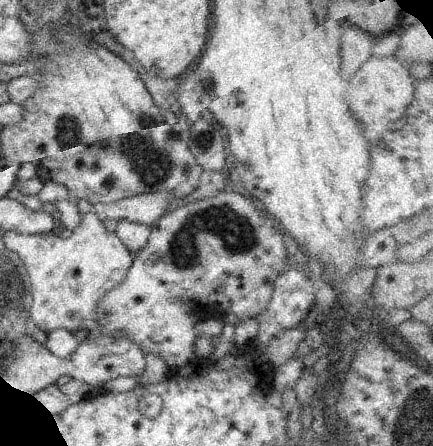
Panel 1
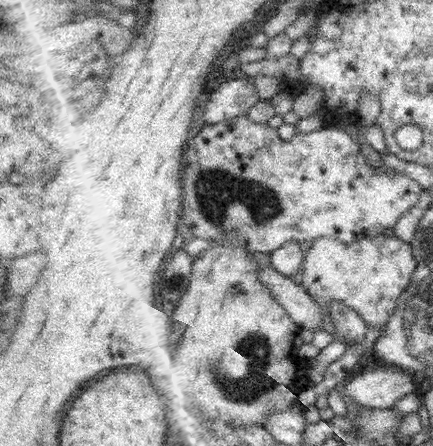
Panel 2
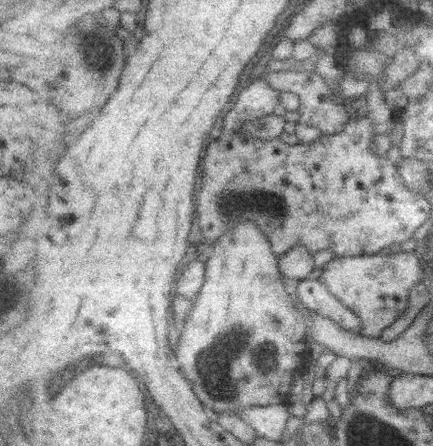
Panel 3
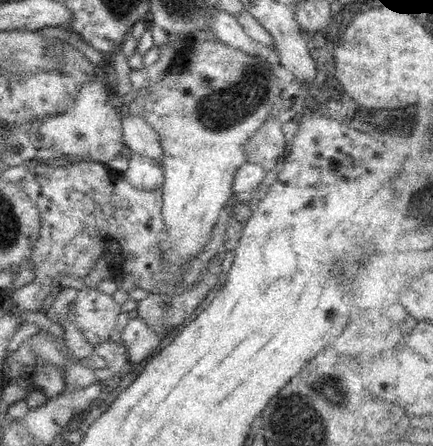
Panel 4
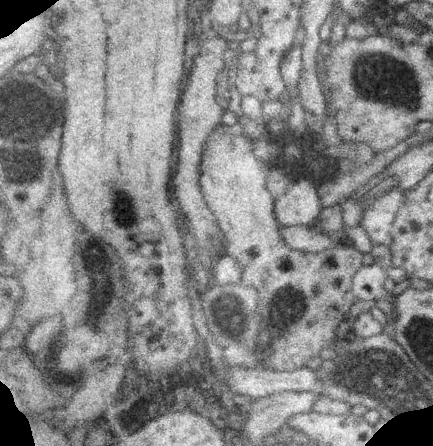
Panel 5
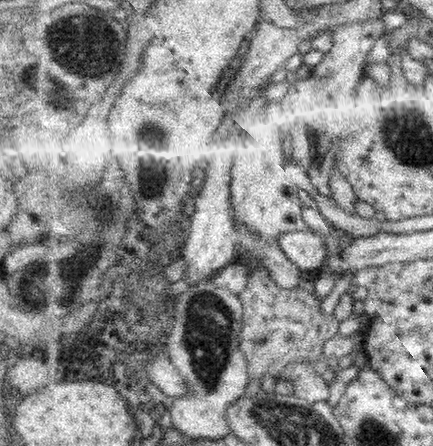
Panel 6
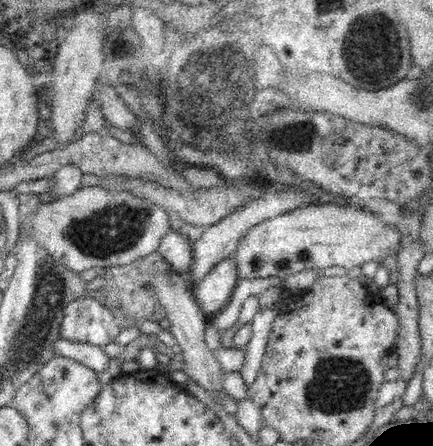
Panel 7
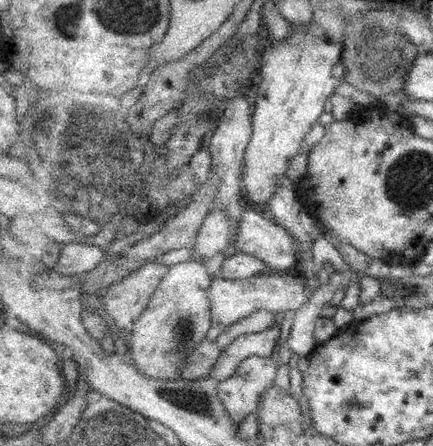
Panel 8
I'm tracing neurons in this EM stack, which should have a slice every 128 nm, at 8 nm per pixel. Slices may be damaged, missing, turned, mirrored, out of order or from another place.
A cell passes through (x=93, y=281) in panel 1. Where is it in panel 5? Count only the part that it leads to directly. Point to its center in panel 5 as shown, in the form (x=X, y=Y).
(x=378, y=220)

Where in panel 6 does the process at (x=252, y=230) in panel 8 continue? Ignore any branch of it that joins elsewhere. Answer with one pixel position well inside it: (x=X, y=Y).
(x=308, y=249)

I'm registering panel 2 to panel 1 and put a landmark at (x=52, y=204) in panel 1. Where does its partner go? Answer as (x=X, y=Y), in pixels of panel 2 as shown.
(x=328, y=338)

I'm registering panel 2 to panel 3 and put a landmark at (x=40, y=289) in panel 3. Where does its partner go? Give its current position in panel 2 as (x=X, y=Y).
(x=50, y=301)

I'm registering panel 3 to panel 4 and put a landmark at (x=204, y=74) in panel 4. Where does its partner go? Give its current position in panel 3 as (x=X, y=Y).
(x=262, y=365)

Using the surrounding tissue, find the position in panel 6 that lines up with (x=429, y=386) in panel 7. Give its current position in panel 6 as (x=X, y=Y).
(x=408, y=42)

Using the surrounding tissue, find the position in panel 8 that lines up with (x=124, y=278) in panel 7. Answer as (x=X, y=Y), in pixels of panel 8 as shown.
(x=225, y=330)

